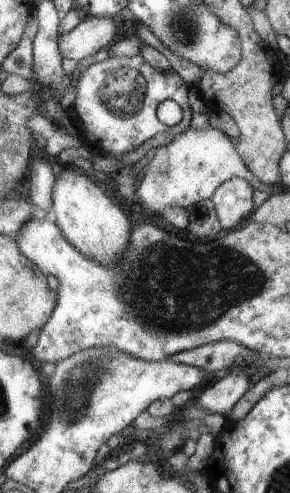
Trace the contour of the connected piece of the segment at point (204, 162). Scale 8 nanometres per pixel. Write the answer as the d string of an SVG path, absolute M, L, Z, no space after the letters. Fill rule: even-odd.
M213 124L204 130L186 129L177 134L168 145L157 148L151 162L140 173L136 201L151 213L159 213L161 209L194 207L211 199L224 181L232 177L246 179L255 190L266 191L273 195L273 185L260 182L244 164L239 151L231 143L229 136L217 130Z

